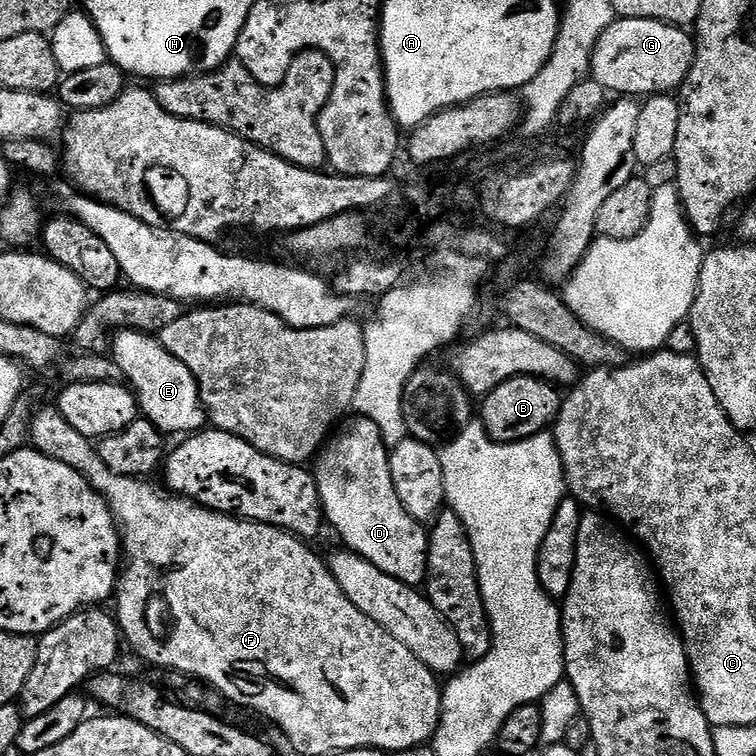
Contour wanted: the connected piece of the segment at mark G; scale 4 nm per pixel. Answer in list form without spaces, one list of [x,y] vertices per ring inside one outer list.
[[[616,18],[594,46],[590,78],[620,98],[672,94],[690,74],[695,57],[696,41],[683,28],[650,18]]]

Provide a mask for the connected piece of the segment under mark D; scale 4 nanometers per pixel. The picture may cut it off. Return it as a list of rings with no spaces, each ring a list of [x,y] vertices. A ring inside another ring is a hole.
[[[356,414],[353,417],[325,443],[314,460],[314,475],[325,521],[330,528],[332,524],[347,551],[356,552],[363,560],[369,560],[378,566],[378,570],[390,574],[390,578],[398,578],[404,584],[413,586],[423,585],[428,579],[428,532],[421,521],[406,514],[406,506],[402,506],[398,490],[394,490],[394,478],[390,474],[388,461],[390,448],[384,445],[387,444],[386,438],[369,416]]]

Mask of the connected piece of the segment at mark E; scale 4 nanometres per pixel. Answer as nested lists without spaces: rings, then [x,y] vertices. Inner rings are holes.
[[[118,331],[111,339],[110,355],[121,377],[130,385],[143,419],[149,420],[157,430],[165,434],[195,434],[205,427],[204,403],[194,374],[170,350],[163,348],[155,335]]]

